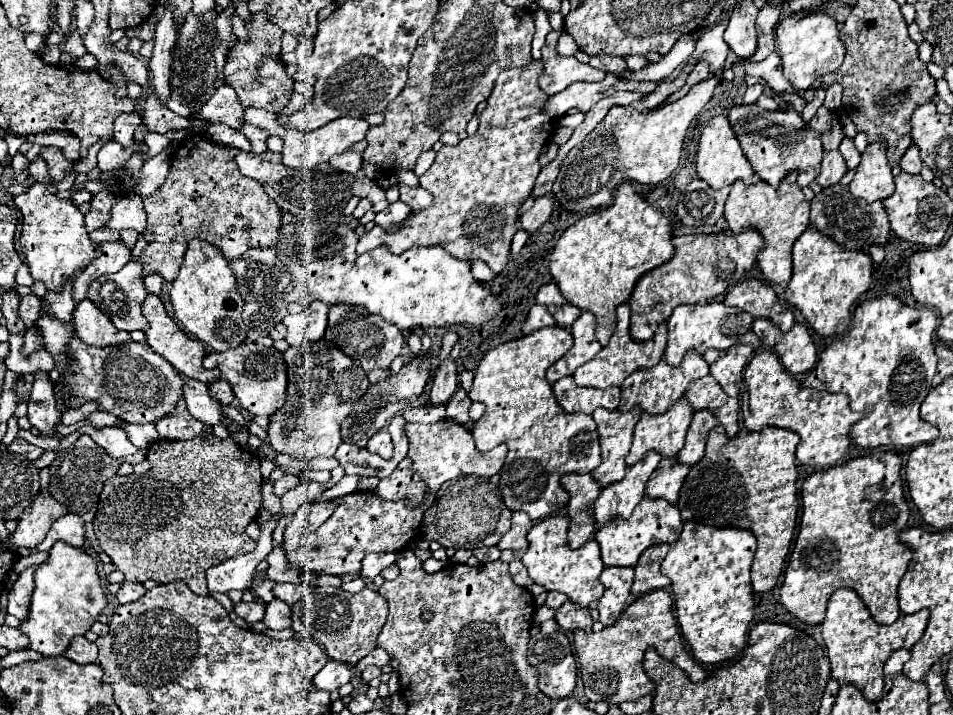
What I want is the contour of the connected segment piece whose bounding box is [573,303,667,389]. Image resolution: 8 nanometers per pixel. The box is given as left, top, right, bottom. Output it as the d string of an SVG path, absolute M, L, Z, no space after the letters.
M619 305L617 307L617 325L615 325L615 333L609 339L609 345L605 345L591 361L587 361L585 365L581 365L575 373L573 379L579 387L599 387L599 389L607 389L611 385L621 387L621 383L625 381L627 375L631 375L633 371L641 369L641 367L653 367L665 353L665 343L667 343L667 323L659 325L659 329L655 331L655 335L651 337L651 341L633 341L629 335L629 305Z

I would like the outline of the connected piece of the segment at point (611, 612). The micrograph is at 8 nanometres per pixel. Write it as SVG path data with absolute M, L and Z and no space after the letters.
M605 567L601 573L601 583L605 587L603 597L599 599L599 621L603 625L613 625L629 595L631 595L631 583L633 583L633 569L615 569L615 567Z

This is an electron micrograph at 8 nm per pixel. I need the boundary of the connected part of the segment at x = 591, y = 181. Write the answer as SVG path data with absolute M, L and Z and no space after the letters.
M713 75L693 85L681 99L649 113L613 105L603 121L599 121L597 127L581 141L579 151L569 151L567 159L563 161L559 177L553 183L553 195L559 199L559 205L575 213L599 209L613 201L615 189L625 181L655 185L667 179L679 165L683 139L691 119L711 99L715 85L717 77Z

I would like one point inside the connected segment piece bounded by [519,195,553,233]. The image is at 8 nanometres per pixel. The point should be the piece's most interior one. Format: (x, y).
(533, 219)

